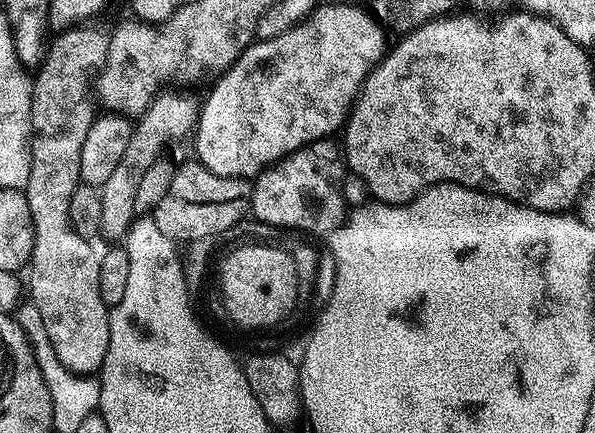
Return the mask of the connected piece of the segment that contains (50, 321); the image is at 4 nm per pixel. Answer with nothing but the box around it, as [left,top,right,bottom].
[23,28,110,378]

